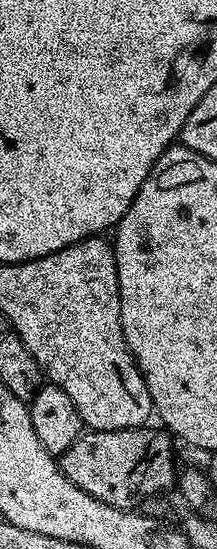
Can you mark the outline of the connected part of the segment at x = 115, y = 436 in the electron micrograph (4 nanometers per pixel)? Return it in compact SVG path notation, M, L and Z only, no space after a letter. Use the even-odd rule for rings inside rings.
M146 425L118 431L86 430L60 455L61 471L75 485L79 485L79 489L83 489L83 493L91 493L91 497L112 507L118 507L120 511L137 509L147 497L168 492L170 490L168 487L172 483L174 486L179 475L179 466L177 467L176 461L173 460L174 440L168 431L154 427Z

